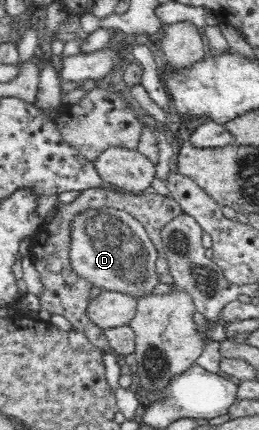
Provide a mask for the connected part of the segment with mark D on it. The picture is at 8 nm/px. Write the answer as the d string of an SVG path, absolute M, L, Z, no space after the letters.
M102 207L82 212L71 229L70 261L74 272L95 288L119 291L138 300L158 285L156 248L142 224L122 210Z

